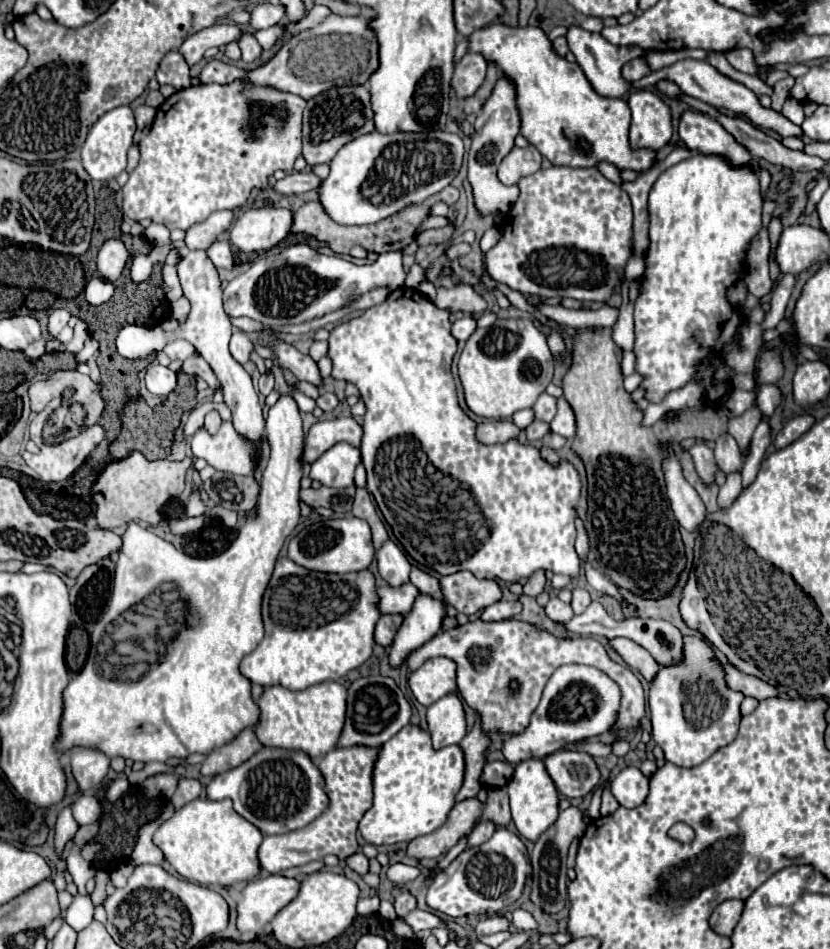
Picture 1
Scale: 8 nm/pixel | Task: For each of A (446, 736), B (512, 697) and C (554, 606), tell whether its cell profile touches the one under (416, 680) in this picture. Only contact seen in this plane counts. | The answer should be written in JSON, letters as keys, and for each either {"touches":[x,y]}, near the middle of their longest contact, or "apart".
{"A":{"touches":[442,696]},"B":{"touches":[446,658]},"C":"apart"}

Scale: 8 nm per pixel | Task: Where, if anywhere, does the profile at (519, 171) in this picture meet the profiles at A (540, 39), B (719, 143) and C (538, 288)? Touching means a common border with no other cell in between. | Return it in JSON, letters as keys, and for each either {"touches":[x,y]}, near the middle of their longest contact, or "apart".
{"A":{"touches":[538,150]},"B":"apart","C":{"touches":[529,174]}}

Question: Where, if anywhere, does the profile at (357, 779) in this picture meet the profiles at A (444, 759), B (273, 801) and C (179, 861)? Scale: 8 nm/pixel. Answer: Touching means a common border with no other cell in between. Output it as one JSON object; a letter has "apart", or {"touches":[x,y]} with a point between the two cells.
{"A":{"touches":[373,793]},"B":{"touches":[318,815]},"C":{"touches":[257,854]}}

